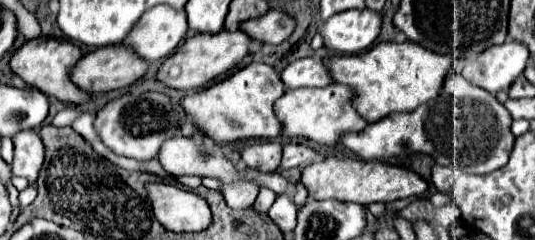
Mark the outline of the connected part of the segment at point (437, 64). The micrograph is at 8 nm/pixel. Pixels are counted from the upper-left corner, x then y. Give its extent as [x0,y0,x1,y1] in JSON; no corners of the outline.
[325,41,455,123]

